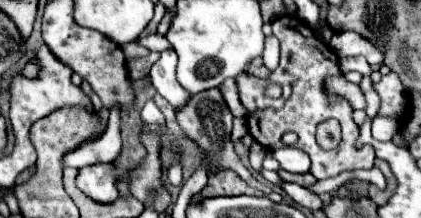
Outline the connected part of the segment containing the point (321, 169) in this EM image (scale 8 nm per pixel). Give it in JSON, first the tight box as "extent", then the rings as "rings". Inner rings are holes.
{"extent":[236,16,374,178],"rings":[[[280,16],[272,22],[274,36],[280,40],[280,64],[274,72],[270,72],[268,80],[264,78],[252,78],[248,72],[242,72],[236,76],[236,86],[240,94],[240,102],[246,108],[246,124],[250,136],[260,142],[268,150],[282,148],[282,134],[294,132],[298,134],[296,148],[304,150],[310,160],[312,168],[310,172],[320,178],[332,178],[338,176],[344,170],[354,168],[372,168],[374,166],[374,152],[372,146],[364,146],[360,152],[354,148],[354,142],[358,138],[358,126],[352,120],[352,108],[342,98],[332,98],[324,92],[324,80],[326,76],[340,74],[336,54],[320,42],[314,32],[304,26],[296,16]],[[268,82],[276,82],[282,86],[282,96],[272,100],[264,96],[264,88]],[[336,118],[342,124],[342,142],[334,150],[322,150],[314,138],[316,126],[324,120]]]}

